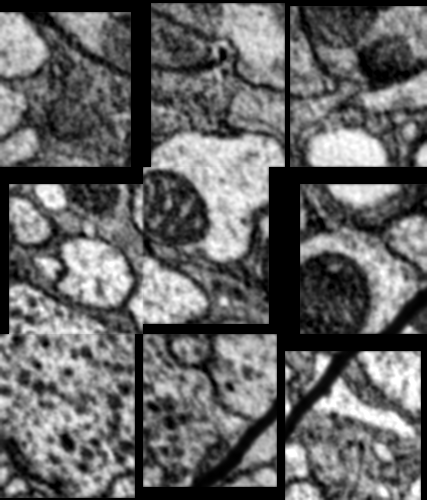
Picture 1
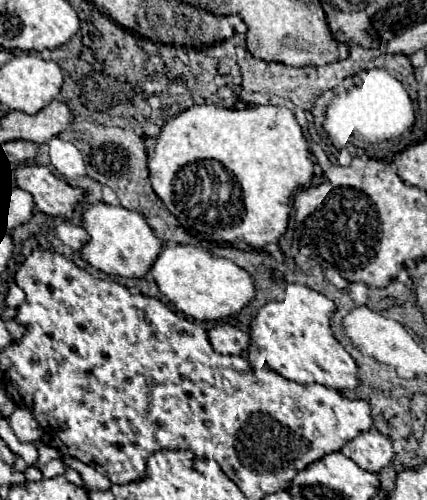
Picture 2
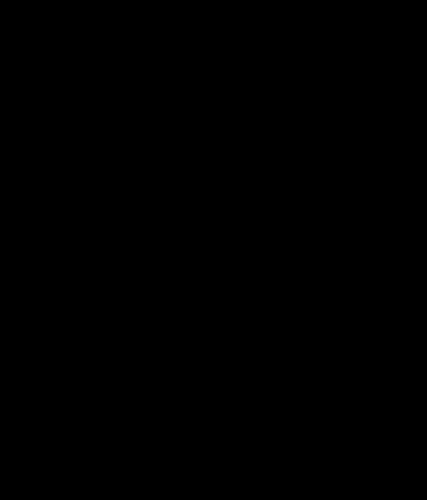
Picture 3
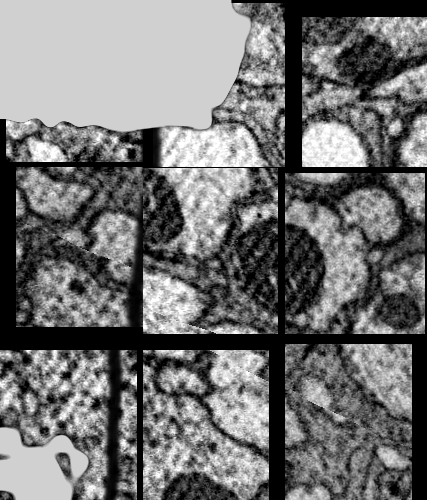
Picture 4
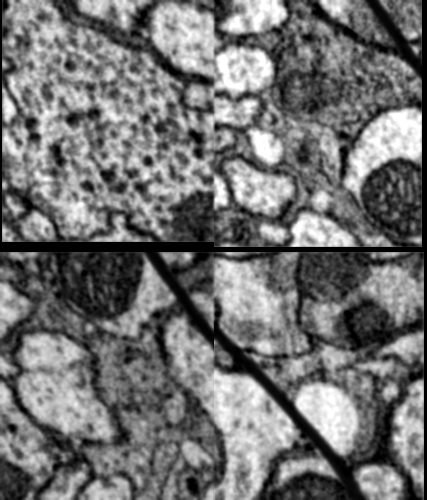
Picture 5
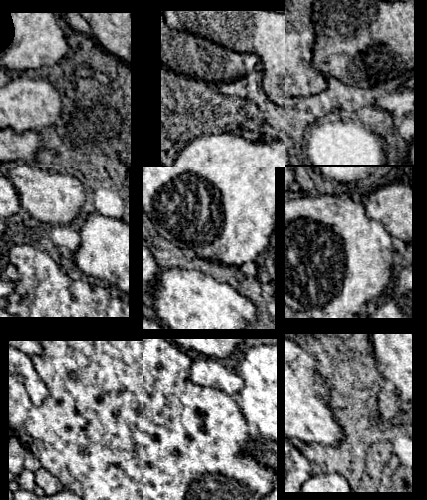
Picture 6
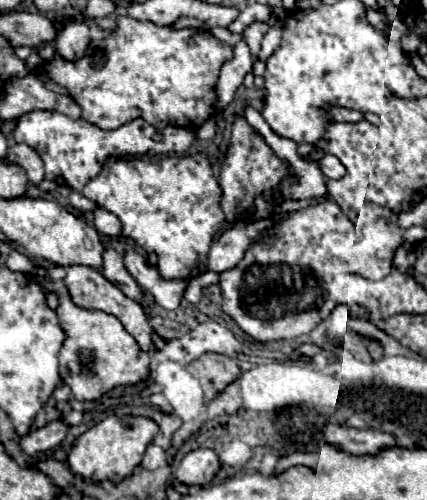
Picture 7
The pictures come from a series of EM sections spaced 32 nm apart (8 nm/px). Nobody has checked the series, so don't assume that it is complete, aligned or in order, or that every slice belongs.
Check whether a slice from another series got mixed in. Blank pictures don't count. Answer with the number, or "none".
7

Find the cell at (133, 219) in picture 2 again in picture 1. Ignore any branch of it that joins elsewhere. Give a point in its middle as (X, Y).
(96, 275)

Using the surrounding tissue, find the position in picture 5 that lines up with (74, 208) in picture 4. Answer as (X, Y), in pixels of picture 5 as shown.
(273, 202)

